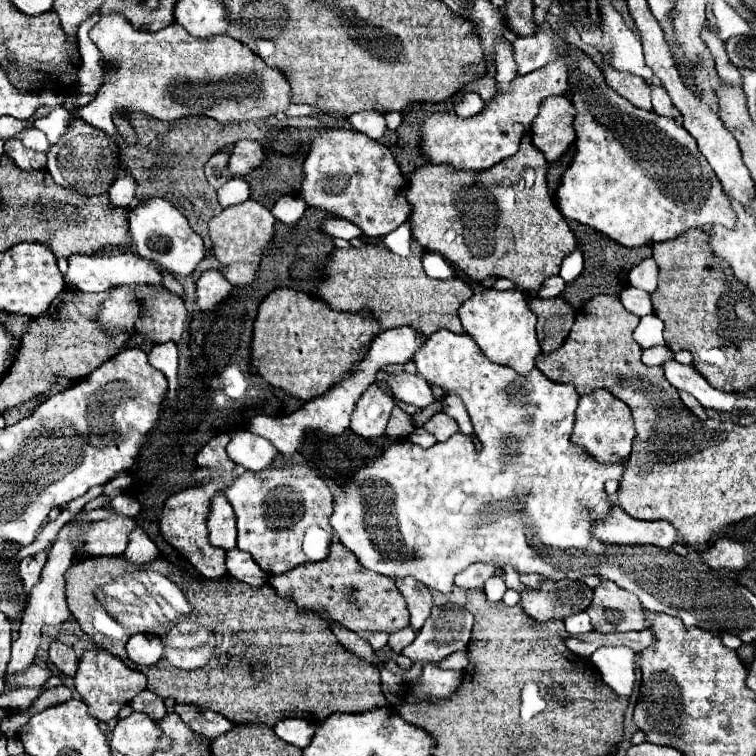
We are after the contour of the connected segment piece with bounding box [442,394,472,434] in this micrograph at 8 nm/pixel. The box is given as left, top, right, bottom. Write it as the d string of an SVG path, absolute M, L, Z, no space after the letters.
M448 394L448 396L444 398L442 410L458 422L458 426L460 426L460 430L462 430L464 434L472 434L472 422L470 422L470 418L468 418L468 412L466 412L462 400L460 400L456 394Z

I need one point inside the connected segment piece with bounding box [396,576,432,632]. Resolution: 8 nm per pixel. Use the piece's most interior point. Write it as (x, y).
(418, 599)

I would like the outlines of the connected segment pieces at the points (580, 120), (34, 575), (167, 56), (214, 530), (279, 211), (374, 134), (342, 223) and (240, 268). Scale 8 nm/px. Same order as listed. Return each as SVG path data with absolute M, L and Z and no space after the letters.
M564 44L564 52L580 62L580 68L570 70L570 100L576 106L576 156L566 168L558 186L558 206L562 216L586 224L622 246L634 248L644 244L666 242L678 238L686 230L722 224L726 228L736 226L736 212L720 190L716 174L712 174L708 162L700 154L696 140L672 118L656 116L642 108L632 106L620 94L608 88L602 70L582 50L574 50Z
M43 550L34 556L24 558L24 560L20 562L20 578L22 578L22 582L24 582L24 592L26 592L26 596L30 596L32 586L38 584L48 554L49 551Z
M100 14L100 20L92 26L90 30L90 40L98 46L98 50L102 52L102 62L104 66L110 70L110 78L100 86L98 93L94 100L88 105L79 110L79 115L84 121L93 127L104 130L108 134L112 134L112 114L116 110L128 110L128 112L144 112L156 120L178 120L178 118L184 118L184 116L210 116L222 124L226 122L234 122L234 120L254 120L254 118L268 118L268 116L274 116L278 112L286 112L286 108L290 106L290 82L284 78L284 74L276 68L268 68L264 64L264 60L260 60L248 46L240 44L238 40L230 38L228 34L218 34L218 36L212 36L212 38L194 38L190 36L180 24L172 24L172 26L166 26L162 28L160 32L142 32L138 28L134 28L124 14Z
M218 492L212 498L210 516L208 516L208 530L210 540L214 546L220 546L224 550L236 548L236 516L222 492Z
M282 196L274 208L272 208L272 216L284 224L296 224L307 209L306 202L302 198L296 196Z
M366 110L366 112L356 112L350 114L350 124L354 130L364 132L368 138L378 140L384 136L386 132L386 120L384 114L378 114L374 110Z
M340 218L340 220L332 220L332 222L328 222L328 226L324 226L324 228L326 228L334 238L350 240L353 247L362 247L366 245L366 243L358 239L364 236L362 230L356 228L356 224L348 222L348 220L342 220L342 218Z
M244 262L242 264L232 264L224 270L224 276L234 286L246 286L246 284L252 283L254 277L258 276L258 266L244 264Z

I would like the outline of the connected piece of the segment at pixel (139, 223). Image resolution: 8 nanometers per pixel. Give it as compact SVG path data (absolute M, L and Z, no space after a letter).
M156 196L142 198L128 212L128 228L130 228L130 238L132 238L132 244L138 252L138 256L174 272L174 274L190 276L192 272L196 272L196 268L200 268L202 260L206 258L204 242L190 228L186 216L182 216L182 212L176 206L172 206L170 200L156 198Z

